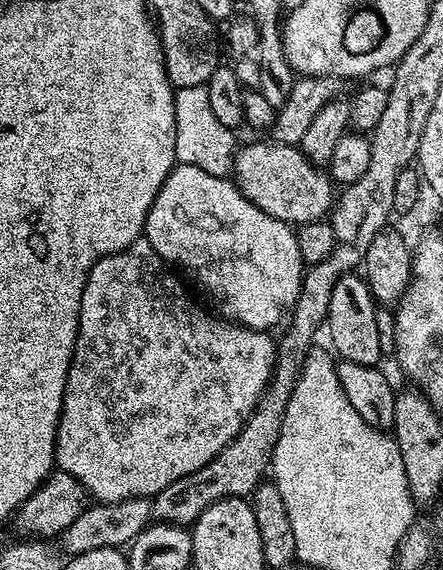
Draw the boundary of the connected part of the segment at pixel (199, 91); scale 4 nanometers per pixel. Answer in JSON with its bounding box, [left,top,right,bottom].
[173,85,238,178]

